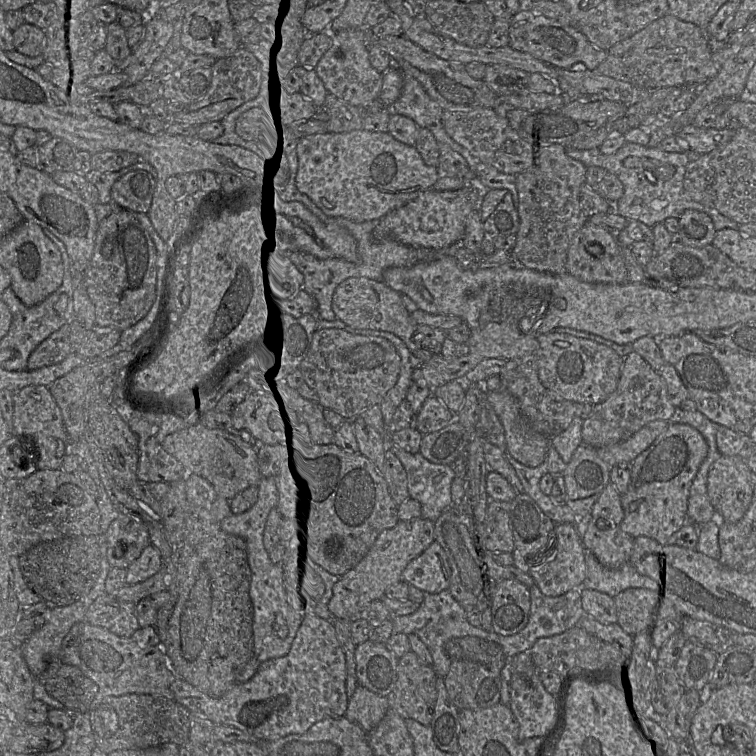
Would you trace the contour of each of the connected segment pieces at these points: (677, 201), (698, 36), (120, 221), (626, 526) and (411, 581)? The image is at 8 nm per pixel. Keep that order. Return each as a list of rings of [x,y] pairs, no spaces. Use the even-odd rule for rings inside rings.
[[[645,127],[630,129],[624,134],[625,144],[614,154],[604,155],[599,148],[589,150],[576,150],[565,147],[570,158],[581,162],[586,168],[600,167],[608,173],[616,175],[623,184],[624,193],[620,200],[611,204],[612,213],[618,213],[628,221],[639,221],[653,228],[656,224],[663,223],[667,218],[679,219],[687,209],[698,210],[710,216],[716,231],[730,228],[739,230],[739,224],[722,215],[714,208],[695,202],[684,188],[684,175],[689,163],[686,153],[673,153],[661,150],[659,147],[648,147],[651,134]],[[672,166],[674,173],[668,180],[662,181],[658,173],[660,167]]]
[[[670,13],[617,43],[607,53],[606,60],[594,71],[646,92],[662,88],[702,87],[717,74],[712,61],[712,44],[705,30]]]
[[[120,208],[99,222],[86,288],[95,307],[95,324],[121,332],[146,316],[156,297],[157,251],[134,212]]]
[[[668,423],[666,430],[639,454],[631,463],[631,480],[628,490],[621,495],[624,517],[618,528],[636,538],[645,536],[661,545],[667,545],[669,538],[687,521],[689,490],[700,465],[708,454],[708,446],[701,433],[687,424]]]
[[[429,548],[419,559],[412,560],[402,572],[402,581],[421,590],[425,595],[437,594],[449,588],[439,556]]]

